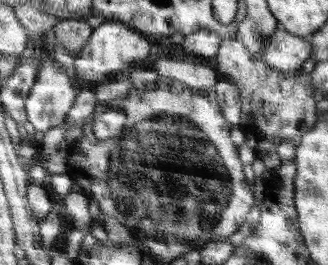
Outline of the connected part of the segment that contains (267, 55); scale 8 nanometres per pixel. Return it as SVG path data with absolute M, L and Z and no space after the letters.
M278 27L269 37L261 59L273 69L292 73L309 58L311 45L309 37L297 36Z

